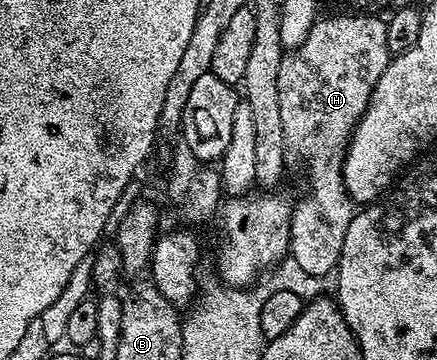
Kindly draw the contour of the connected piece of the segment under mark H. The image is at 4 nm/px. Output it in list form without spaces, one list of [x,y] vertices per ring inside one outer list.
[[[326,17],[315,20],[304,43],[291,49],[280,63],[278,95],[280,101],[280,124],[284,127],[284,147],[291,162],[302,165],[306,172],[306,194],[293,202],[290,210],[289,256],[300,263],[300,271],[310,279],[326,279],[338,267],[340,251],[344,247],[344,235],[348,223],[356,212],[355,202],[346,191],[342,168],[346,152],[358,121],[364,115],[372,99],[372,91],[384,75],[392,54],[388,51],[388,35],[385,20],[378,17]]]

